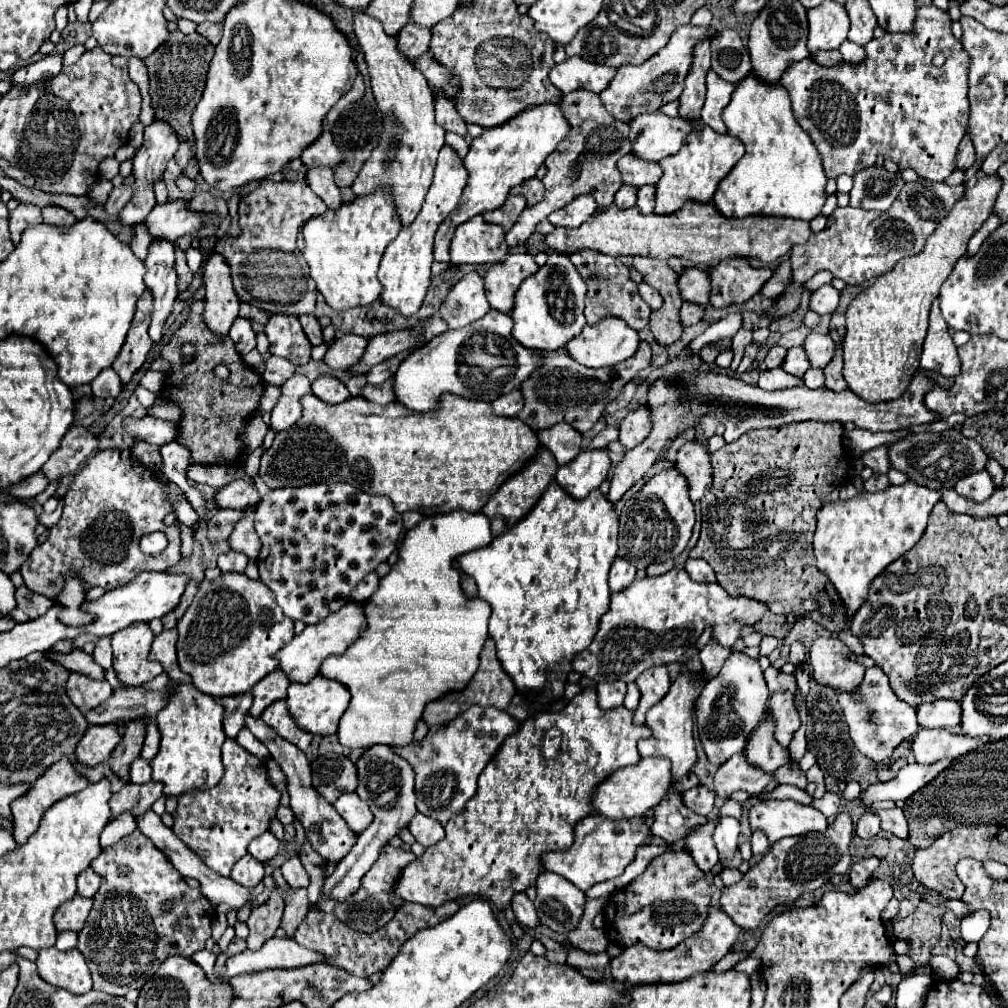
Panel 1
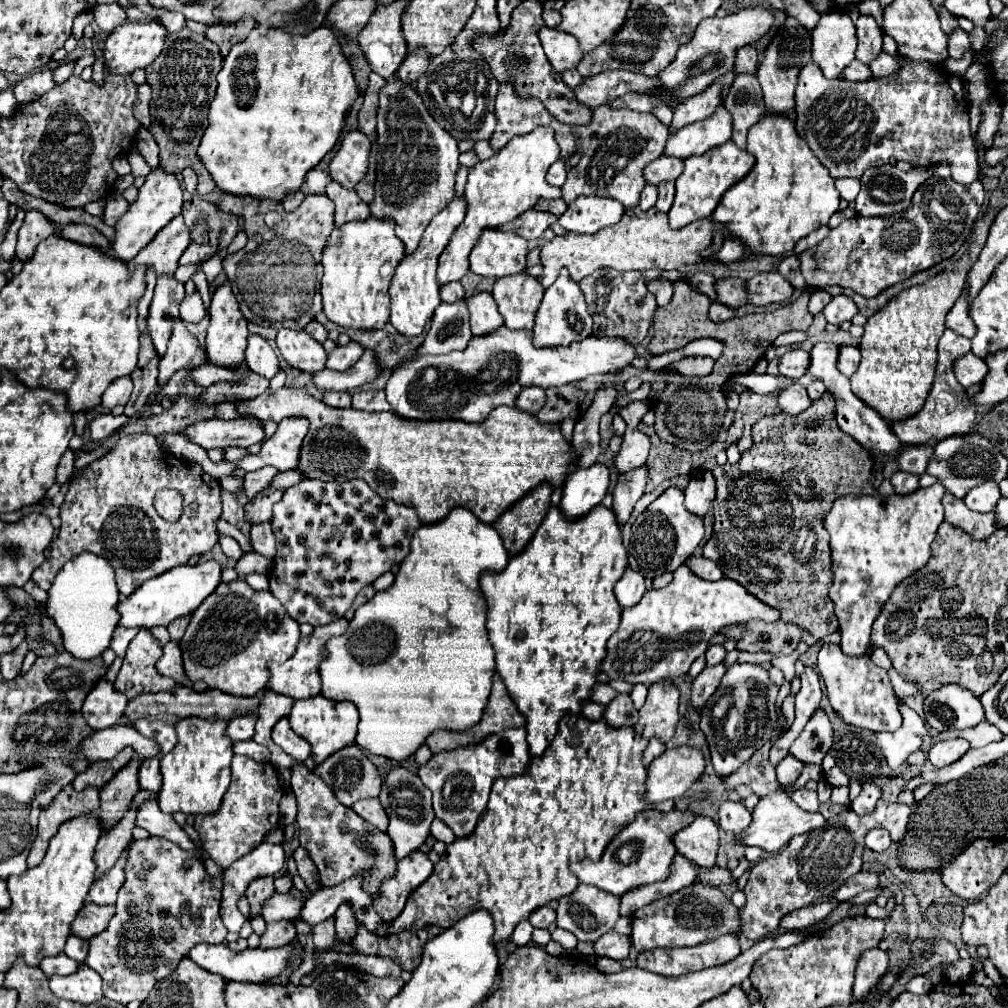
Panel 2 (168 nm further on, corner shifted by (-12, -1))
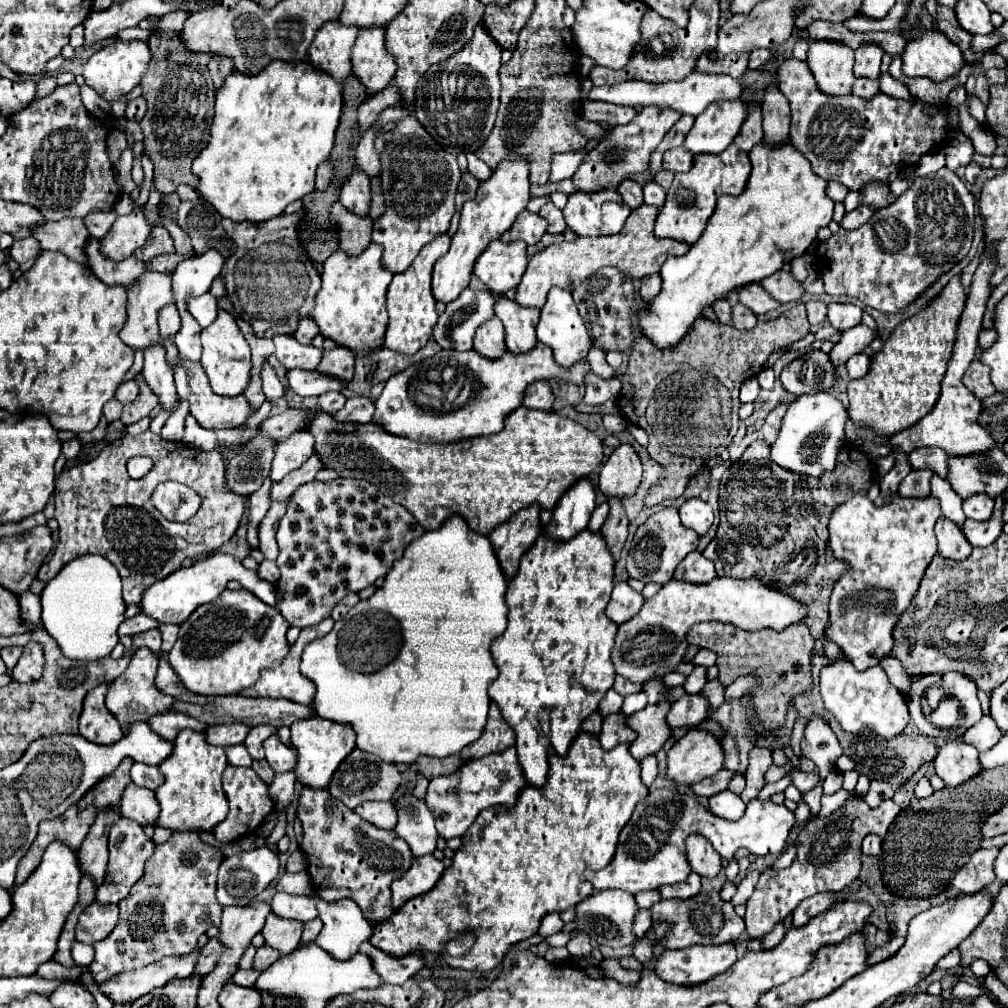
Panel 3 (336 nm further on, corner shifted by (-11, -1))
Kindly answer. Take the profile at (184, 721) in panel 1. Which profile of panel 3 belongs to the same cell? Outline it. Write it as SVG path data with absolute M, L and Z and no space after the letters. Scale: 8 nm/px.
M182 730L174 740L172 754L160 764L166 782L156 790L160 804L158 826L170 830L208 830L222 822L228 814L228 800L222 790L222 772L228 766L224 748L210 746L204 732Z

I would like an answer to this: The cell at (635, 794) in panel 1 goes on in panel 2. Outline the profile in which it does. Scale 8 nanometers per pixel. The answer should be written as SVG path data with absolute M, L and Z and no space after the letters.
M677 746L665 750L649 766L645 800L655 804L661 800L681 798L705 770L705 758L699 748Z

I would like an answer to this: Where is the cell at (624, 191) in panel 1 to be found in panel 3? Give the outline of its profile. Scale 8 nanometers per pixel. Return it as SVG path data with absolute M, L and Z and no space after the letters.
M650 182L650 184L644 186L644 202L646 204L652 204L656 208L662 208L664 198L666 198L666 194L664 194L664 190L656 182Z

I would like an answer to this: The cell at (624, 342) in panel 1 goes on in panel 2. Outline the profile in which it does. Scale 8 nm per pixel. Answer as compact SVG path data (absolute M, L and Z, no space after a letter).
M507 326L499 328L495 336L479 336L471 338L471 344L463 352L449 352L443 356L419 356L395 368L391 378L387 380L385 394L387 402L391 404L391 412L407 420L463 420L463 422L483 422L487 412L497 406L515 406L517 396L527 386L539 388L553 388L563 386L575 380L583 380L593 374L607 374L615 372L635 358L635 348L629 346L625 340L607 340L589 336L587 340L575 342L571 346L557 346L557 348L535 348L531 342L529 330L509 330Z

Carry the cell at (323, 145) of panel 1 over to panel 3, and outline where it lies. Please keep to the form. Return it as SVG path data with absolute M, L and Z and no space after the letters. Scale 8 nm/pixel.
M358 168L352 170L352 174L340 186L340 202L354 214L368 214L370 180L366 178L366 172L358 172Z

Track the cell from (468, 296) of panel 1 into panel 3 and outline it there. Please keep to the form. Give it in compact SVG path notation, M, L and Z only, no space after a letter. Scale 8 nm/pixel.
M496 316L494 320L488 320L486 324L482 324L482 328L478 328L474 336L474 350L486 358L498 358L506 350L504 328Z

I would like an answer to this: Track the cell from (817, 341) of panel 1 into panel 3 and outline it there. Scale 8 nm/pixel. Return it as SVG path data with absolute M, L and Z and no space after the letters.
M860 352L860 354L854 354L848 362L846 362L846 370L848 370L848 376L850 378L862 378L866 372L868 372L868 366L870 366L870 356Z

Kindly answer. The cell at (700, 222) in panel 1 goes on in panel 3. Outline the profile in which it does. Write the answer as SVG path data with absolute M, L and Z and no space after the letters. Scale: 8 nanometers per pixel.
M642 204L640 208L632 210L622 232L602 238L576 238L572 242L558 242L530 258L530 264L518 284L516 302L522 306L536 306L542 308L546 304L546 294L552 286L560 286L566 290L574 290L578 284L584 282L586 276L594 274L602 266L614 266L630 278L644 278L648 274L660 272L664 260L668 256L682 256L688 252L690 244L682 244L680 240L658 240L654 236L654 220L658 216L658 208Z

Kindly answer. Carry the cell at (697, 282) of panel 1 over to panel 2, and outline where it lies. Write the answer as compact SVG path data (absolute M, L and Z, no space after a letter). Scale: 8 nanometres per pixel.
M741 278L717 280L717 300L729 308L741 308L747 304L747 282Z

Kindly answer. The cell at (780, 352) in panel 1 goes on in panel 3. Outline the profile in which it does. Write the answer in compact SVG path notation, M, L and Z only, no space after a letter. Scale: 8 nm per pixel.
M814 350L784 366L780 382L796 396L816 394L834 386L834 366L822 350Z

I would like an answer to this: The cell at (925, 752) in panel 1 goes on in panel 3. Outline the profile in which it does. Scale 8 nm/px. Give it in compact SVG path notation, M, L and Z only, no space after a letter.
M946 742L938 748L934 766L936 774L946 782L946 786L954 788L980 772L978 750L964 742Z

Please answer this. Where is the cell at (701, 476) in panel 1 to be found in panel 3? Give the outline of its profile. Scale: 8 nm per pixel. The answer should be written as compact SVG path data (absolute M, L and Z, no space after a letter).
M688 498L680 506L680 518L686 528L692 528L700 536L704 536L708 532L708 528L712 526L714 514L712 514L712 508L708 502L704 502L700 498Z

